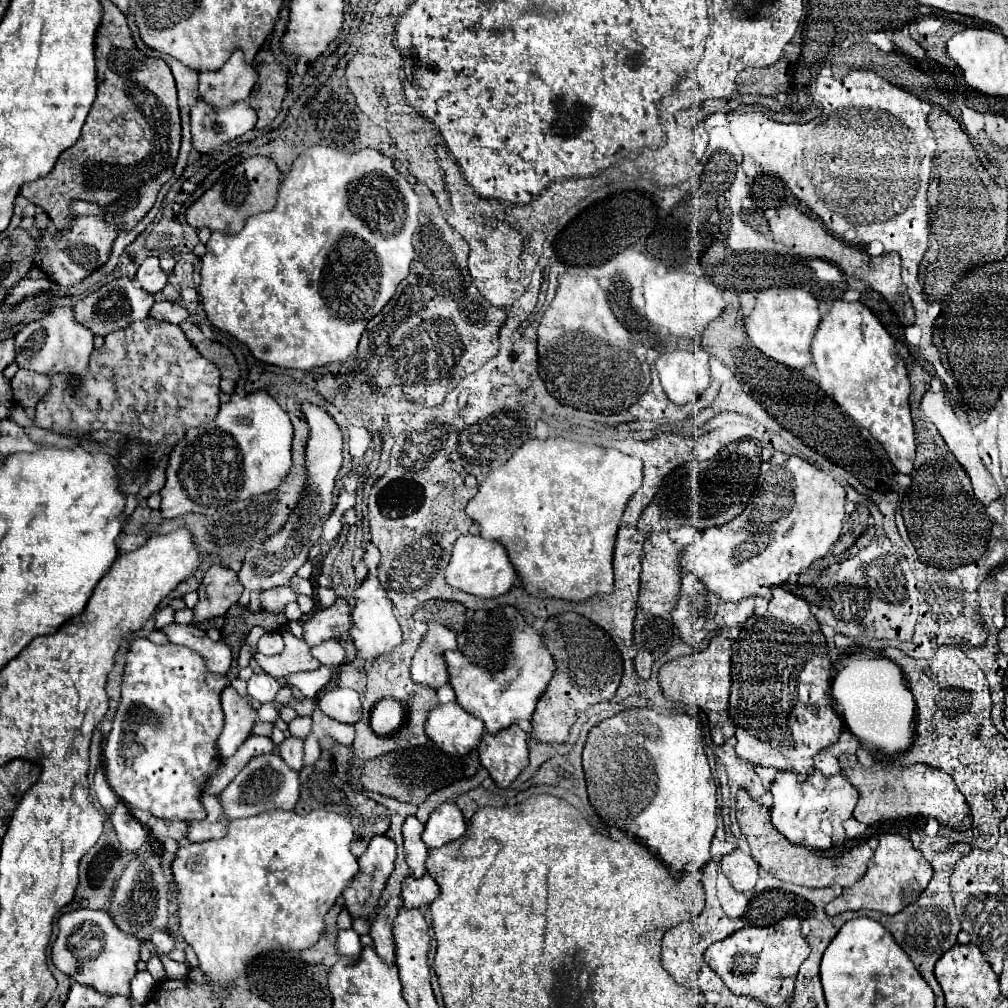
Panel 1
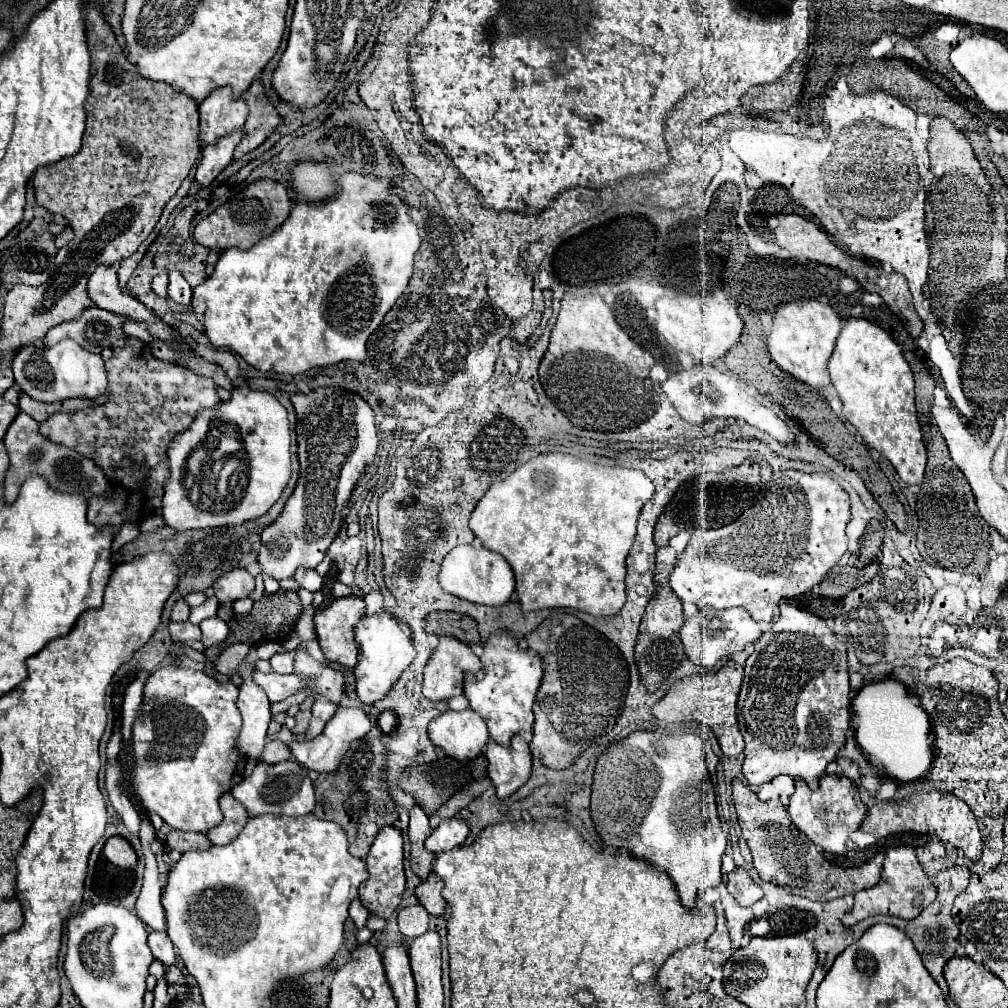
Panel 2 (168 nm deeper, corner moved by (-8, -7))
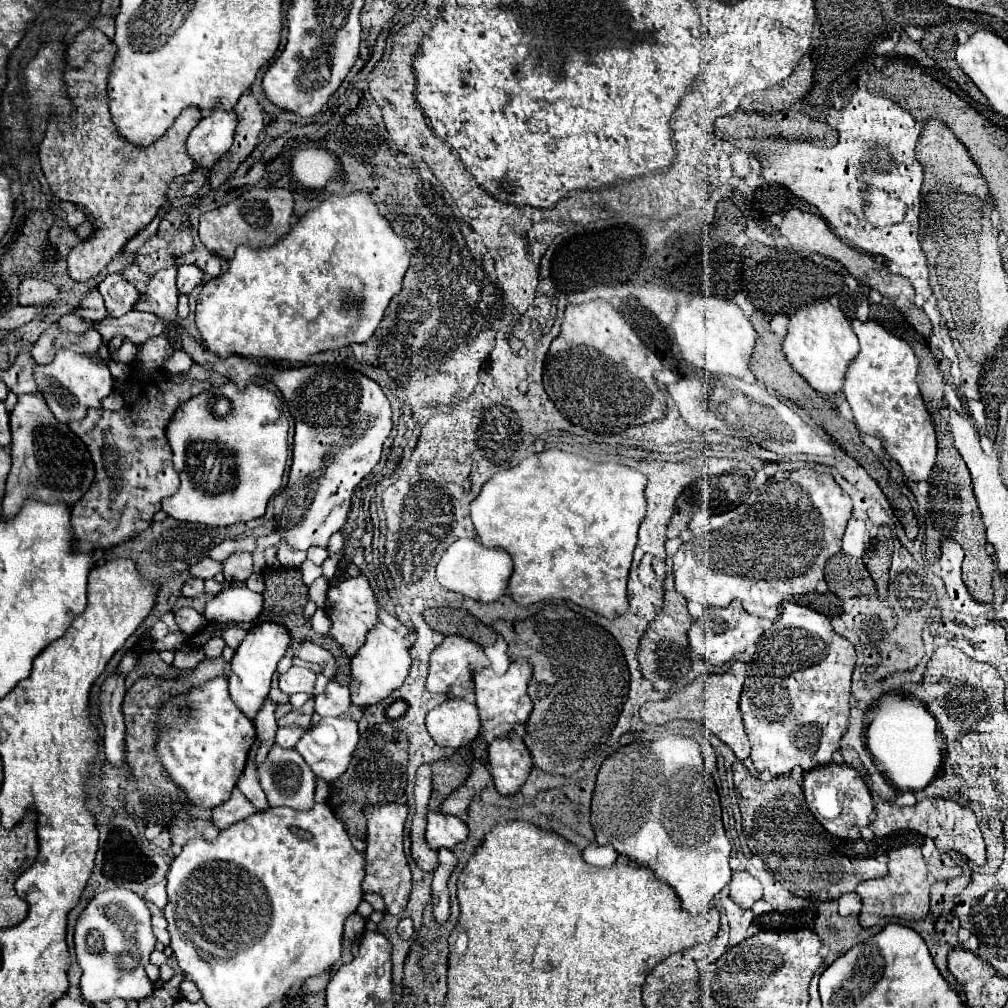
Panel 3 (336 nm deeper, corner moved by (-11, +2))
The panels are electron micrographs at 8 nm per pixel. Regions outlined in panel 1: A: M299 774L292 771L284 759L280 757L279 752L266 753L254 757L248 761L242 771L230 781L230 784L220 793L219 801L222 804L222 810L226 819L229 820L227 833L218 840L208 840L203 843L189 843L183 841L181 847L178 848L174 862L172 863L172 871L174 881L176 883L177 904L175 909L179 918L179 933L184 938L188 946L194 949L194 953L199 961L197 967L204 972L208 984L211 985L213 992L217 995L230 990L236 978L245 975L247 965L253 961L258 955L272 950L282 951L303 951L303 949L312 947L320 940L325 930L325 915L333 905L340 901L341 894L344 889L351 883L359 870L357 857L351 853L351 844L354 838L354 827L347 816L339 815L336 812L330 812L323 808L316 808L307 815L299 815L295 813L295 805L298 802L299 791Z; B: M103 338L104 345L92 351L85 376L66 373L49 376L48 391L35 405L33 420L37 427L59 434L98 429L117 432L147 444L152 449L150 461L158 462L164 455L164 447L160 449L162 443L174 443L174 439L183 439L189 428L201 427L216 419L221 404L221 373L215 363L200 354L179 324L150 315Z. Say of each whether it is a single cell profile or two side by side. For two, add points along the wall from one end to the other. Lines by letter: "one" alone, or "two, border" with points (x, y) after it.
A: two, border (292, 810), (274, 808), (254, 816), (235, 818), (229, 821)
B: one

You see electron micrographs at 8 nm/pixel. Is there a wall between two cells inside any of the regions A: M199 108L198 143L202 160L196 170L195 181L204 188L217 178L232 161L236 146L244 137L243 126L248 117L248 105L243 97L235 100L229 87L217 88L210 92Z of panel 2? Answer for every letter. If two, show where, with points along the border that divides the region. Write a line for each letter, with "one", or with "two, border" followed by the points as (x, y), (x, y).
A: two, border (242, 129), (236, 129), (216, 143), (206, 145), (202, 150)

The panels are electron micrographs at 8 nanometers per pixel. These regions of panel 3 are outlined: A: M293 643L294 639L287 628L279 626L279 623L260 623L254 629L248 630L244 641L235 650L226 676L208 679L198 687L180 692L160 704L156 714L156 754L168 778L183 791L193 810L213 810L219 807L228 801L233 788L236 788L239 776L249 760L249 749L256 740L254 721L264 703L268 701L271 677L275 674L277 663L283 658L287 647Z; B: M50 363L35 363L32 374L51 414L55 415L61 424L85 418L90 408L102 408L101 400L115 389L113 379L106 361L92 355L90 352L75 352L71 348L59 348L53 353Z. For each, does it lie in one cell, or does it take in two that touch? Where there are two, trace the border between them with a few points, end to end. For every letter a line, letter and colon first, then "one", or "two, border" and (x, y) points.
A: two, border (227, 675), (227, 687), (231, 700), (253, 722)
B: one

